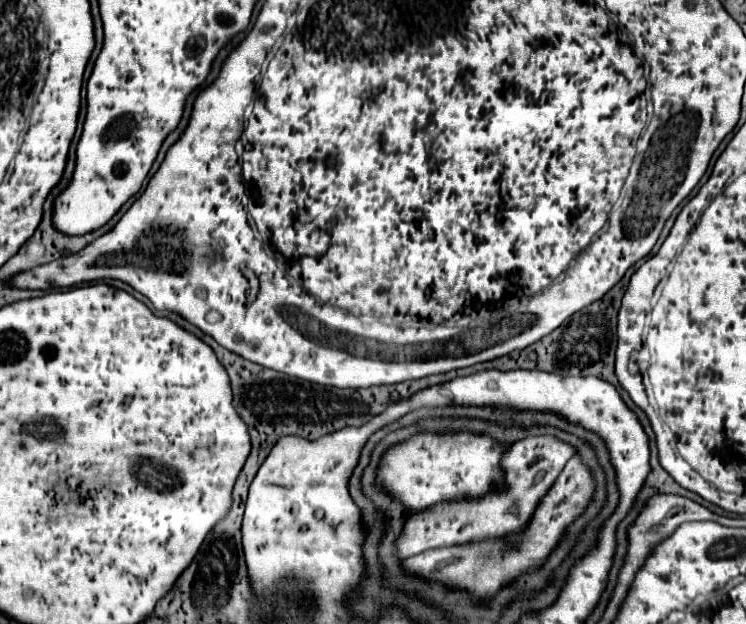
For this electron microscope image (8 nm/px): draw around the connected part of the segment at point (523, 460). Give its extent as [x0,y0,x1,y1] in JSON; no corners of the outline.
[395,436,577,562]

